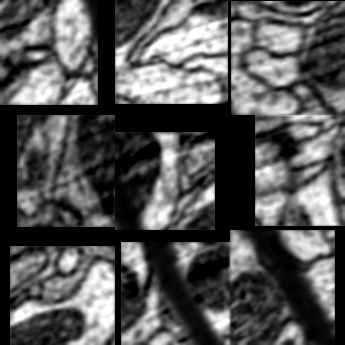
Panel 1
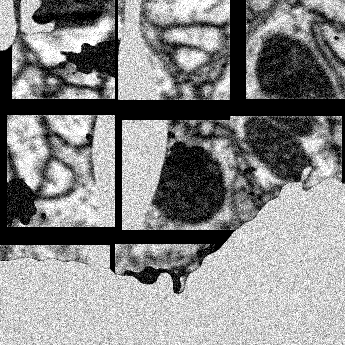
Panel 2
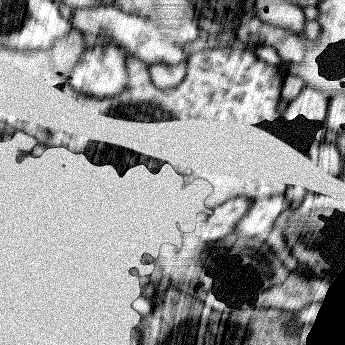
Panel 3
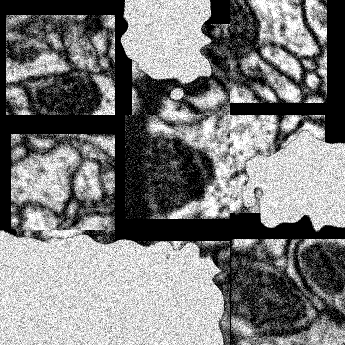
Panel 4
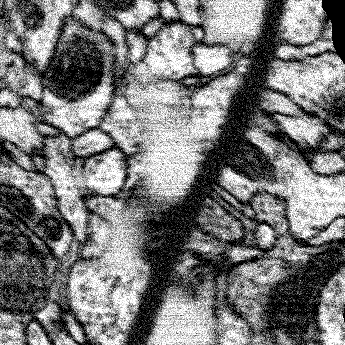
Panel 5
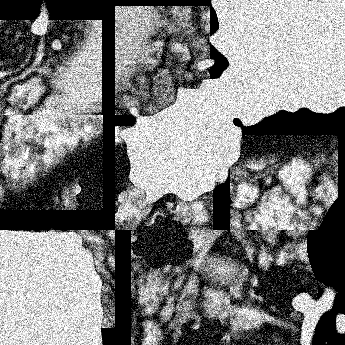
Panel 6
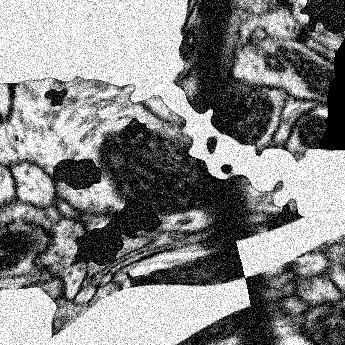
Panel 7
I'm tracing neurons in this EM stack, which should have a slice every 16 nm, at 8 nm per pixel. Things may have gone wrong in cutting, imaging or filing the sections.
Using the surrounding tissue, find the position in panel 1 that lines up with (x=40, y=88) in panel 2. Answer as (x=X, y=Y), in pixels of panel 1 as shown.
(x=82, y=55)

